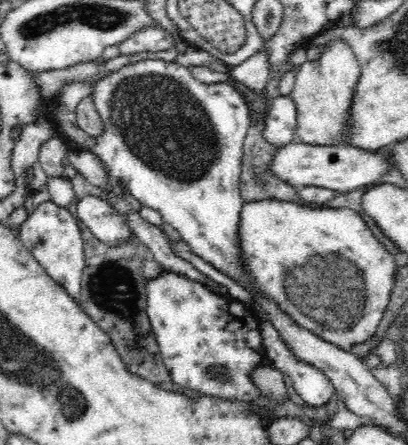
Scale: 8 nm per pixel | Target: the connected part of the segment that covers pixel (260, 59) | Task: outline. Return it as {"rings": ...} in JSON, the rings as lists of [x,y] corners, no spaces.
{"rings":[[[254,53],[244,63],[231,68],[228,74],[256,94],[264,94],[268,87],[268,81],[272,78],[265,53]]]}

